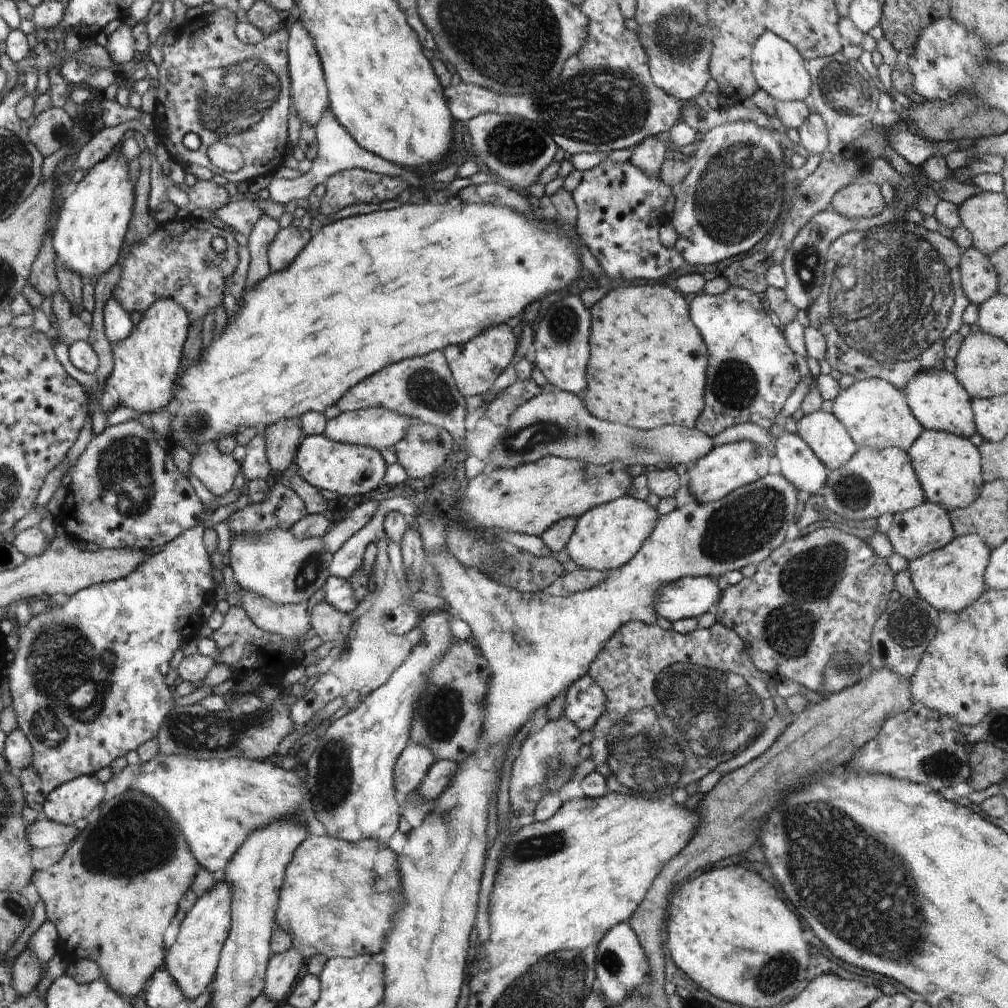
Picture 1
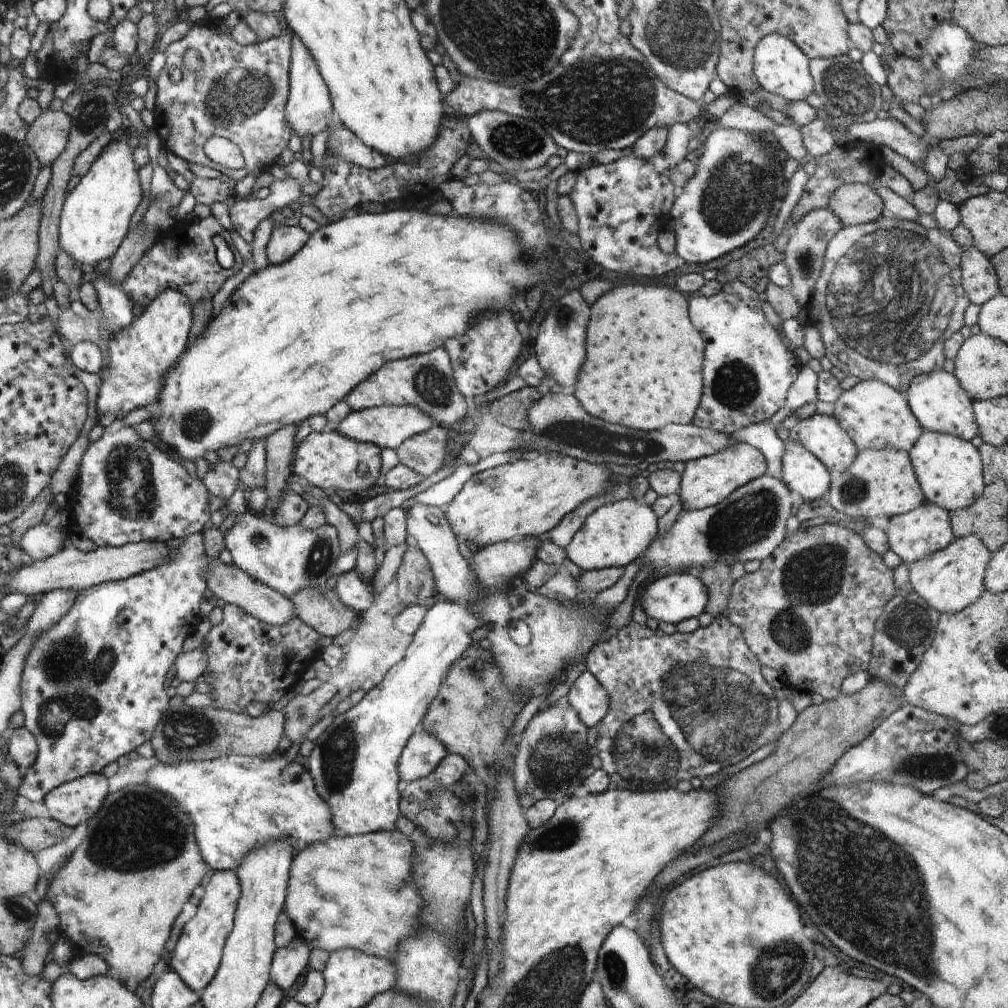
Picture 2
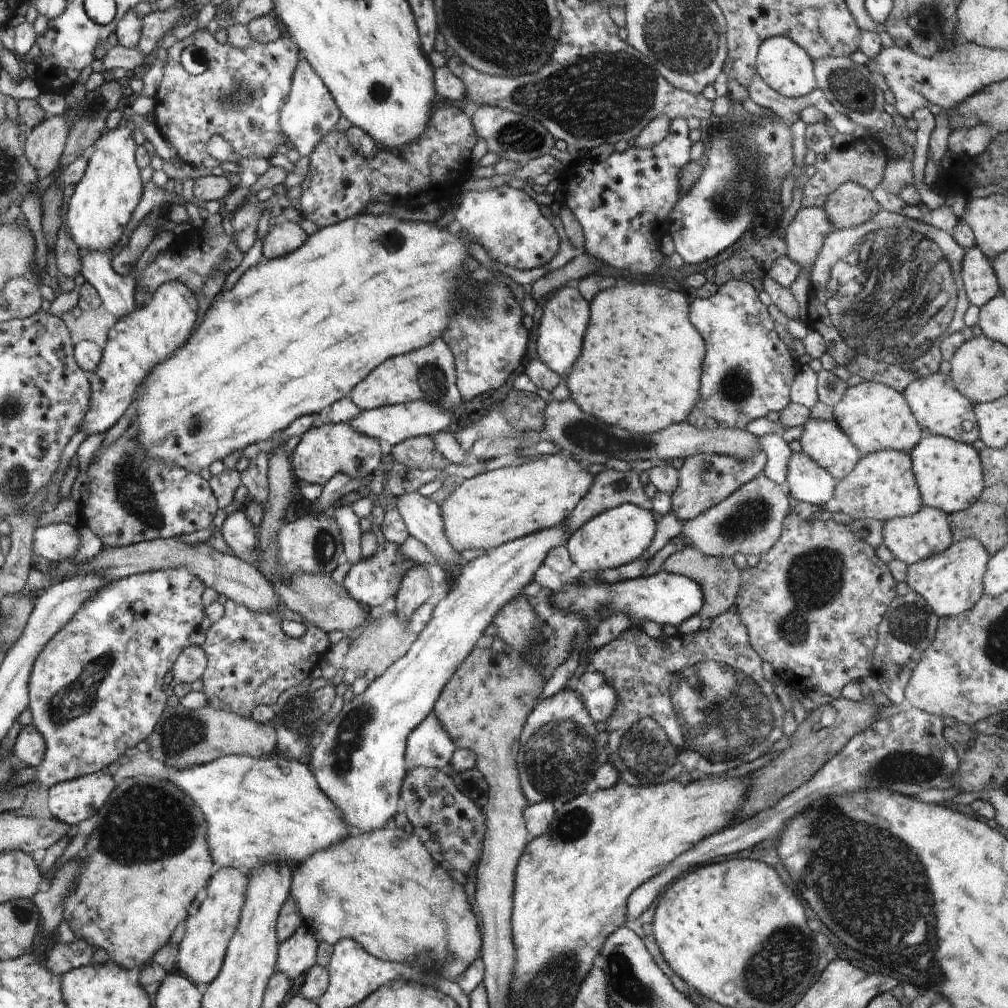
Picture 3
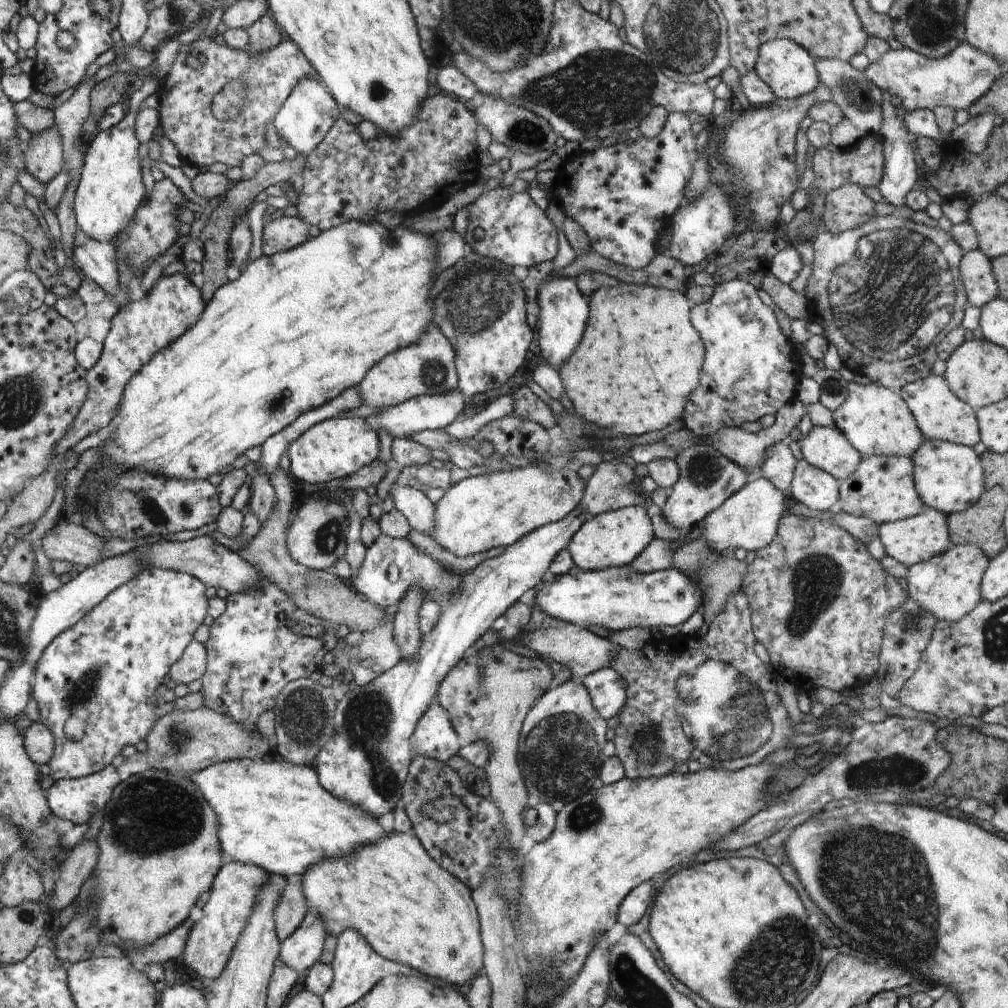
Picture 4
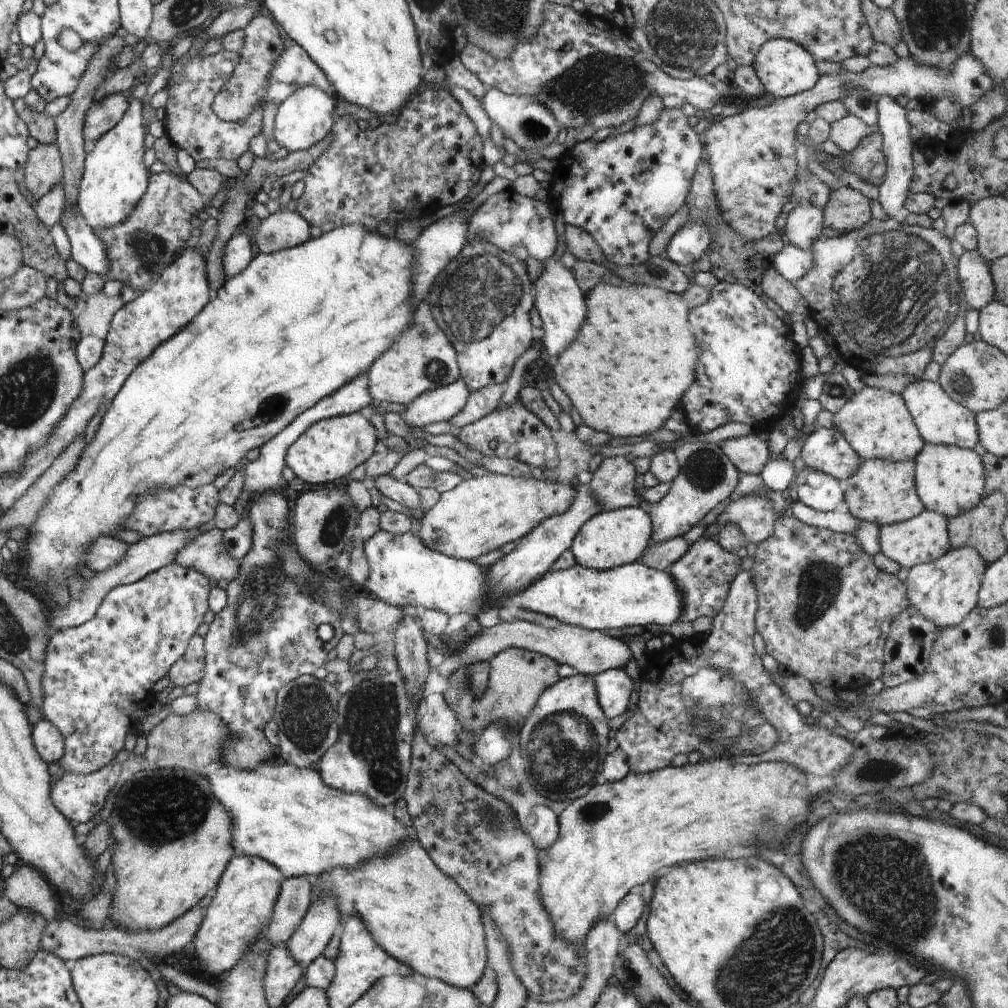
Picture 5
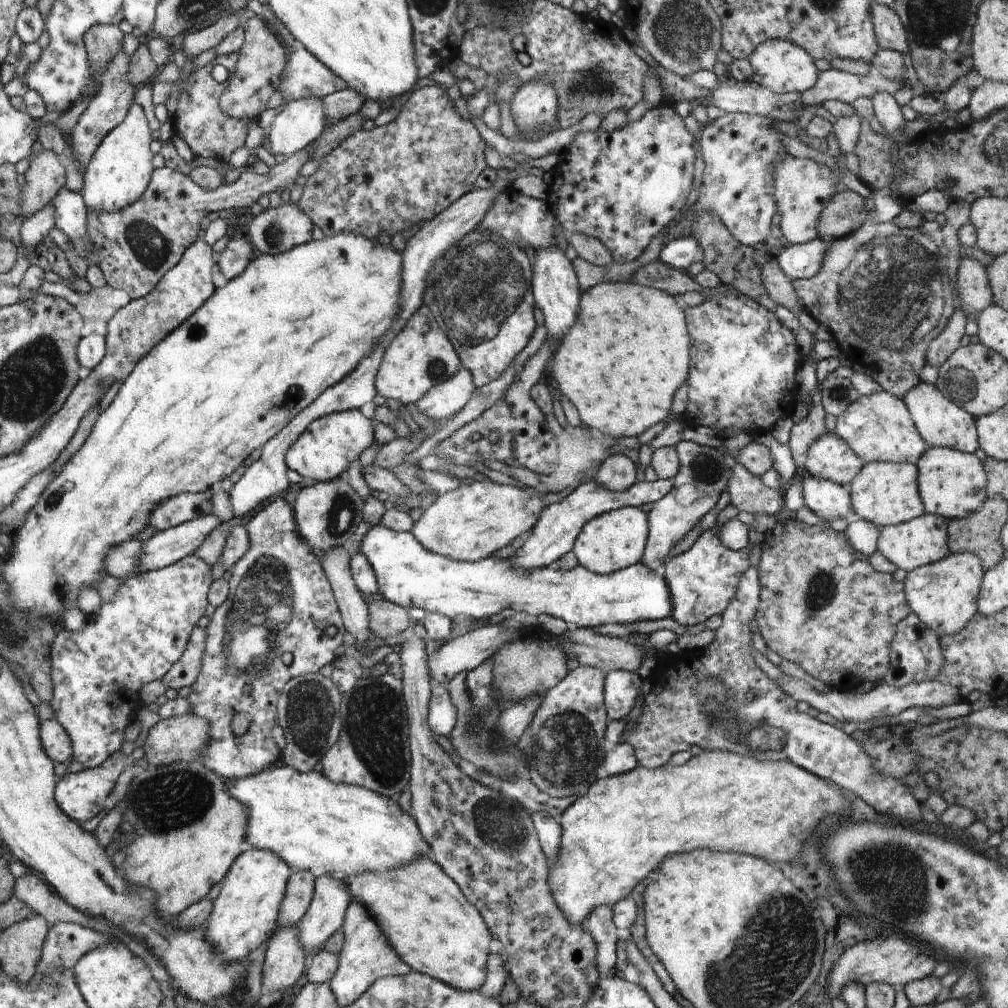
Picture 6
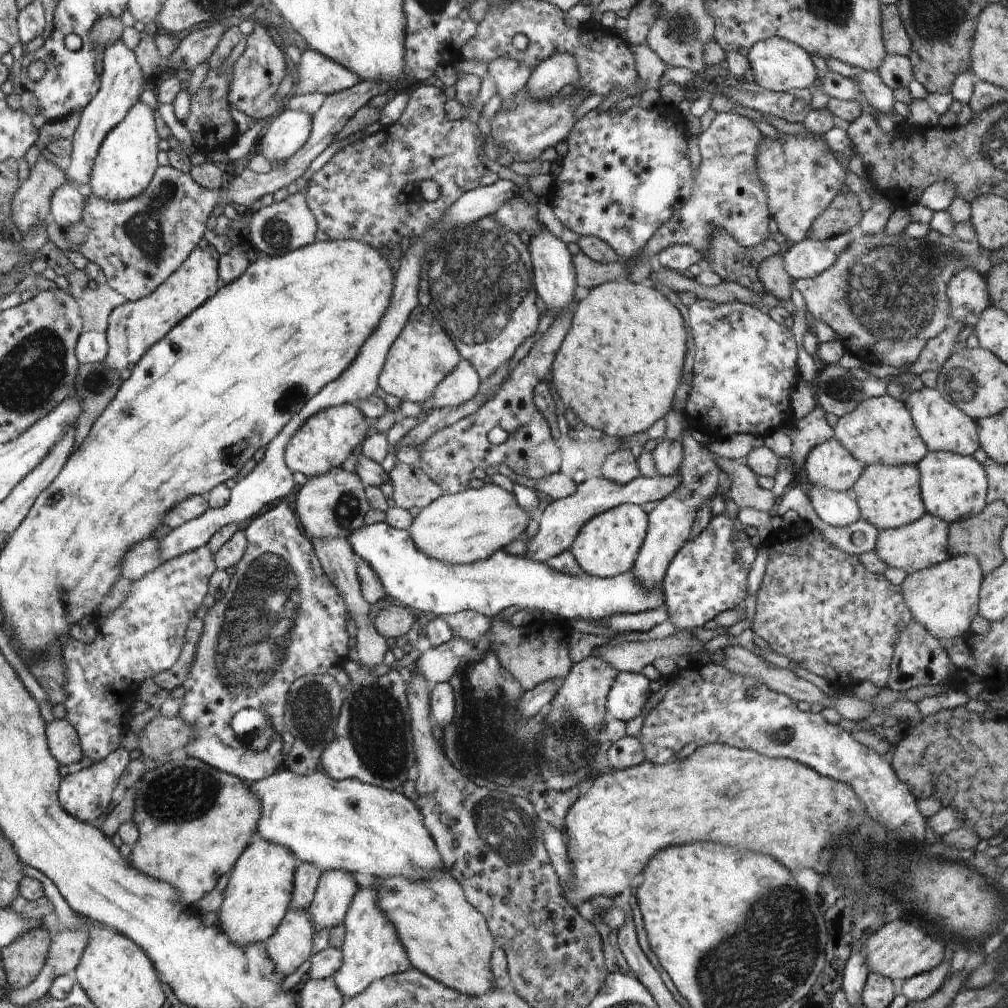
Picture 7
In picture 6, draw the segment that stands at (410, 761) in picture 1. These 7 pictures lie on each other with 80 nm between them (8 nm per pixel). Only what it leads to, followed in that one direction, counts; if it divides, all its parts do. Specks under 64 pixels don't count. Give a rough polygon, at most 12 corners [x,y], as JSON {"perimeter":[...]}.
{"perimeter":[[442,685],[431,689],[431,731],[449,737],[458,710]]}

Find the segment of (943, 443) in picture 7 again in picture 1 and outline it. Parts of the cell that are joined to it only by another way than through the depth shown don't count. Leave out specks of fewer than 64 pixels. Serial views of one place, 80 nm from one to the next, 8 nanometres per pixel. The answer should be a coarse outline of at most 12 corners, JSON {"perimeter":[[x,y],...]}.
{"perimeter":[[945,368],[916,373],[904,395],[924,429],[977,432],[972,398]]}

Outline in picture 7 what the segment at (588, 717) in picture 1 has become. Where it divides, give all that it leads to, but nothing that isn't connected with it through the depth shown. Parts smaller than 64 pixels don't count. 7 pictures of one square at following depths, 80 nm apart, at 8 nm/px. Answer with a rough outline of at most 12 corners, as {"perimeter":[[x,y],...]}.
{"perimeter":[[619,672],[608,714],[625,723],[653,694],[642,673]]}

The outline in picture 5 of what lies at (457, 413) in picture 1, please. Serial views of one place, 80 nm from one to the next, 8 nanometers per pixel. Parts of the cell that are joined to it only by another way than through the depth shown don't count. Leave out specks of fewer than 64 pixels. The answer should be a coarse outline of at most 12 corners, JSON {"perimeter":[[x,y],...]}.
{"perimeter":[[418,304],[367,372],[373,400],[404,406],[460,376],[458,352]]}

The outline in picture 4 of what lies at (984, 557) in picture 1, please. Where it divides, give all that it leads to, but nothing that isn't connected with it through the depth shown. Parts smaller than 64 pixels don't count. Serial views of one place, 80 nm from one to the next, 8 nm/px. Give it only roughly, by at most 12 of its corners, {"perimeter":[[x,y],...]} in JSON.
{"perimeter":[[953,545],[907,567],[908,596],[938,621],[981,601],[988,561]]}

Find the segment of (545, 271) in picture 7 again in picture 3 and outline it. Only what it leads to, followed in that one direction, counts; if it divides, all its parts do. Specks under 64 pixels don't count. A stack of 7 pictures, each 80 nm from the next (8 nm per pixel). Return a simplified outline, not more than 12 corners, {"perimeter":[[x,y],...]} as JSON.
{"perimeter":[[564,285],[546,300],[538,356],[565,380],[581,355],[589,302]]}

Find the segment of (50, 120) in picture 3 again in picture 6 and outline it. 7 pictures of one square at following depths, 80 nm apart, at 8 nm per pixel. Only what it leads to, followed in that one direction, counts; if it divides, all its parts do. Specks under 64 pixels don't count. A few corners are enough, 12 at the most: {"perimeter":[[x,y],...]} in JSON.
{"perimeter":[[56,153],[34,155],[19,203],[34,216],[67,184]]}

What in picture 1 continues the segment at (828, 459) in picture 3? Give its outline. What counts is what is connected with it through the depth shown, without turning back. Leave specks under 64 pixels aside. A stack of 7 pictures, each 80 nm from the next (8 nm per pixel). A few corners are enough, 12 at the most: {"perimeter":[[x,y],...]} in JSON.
{"perimeter":[[822,409],[796,433],[830,472],[858,450],[842,423]]}

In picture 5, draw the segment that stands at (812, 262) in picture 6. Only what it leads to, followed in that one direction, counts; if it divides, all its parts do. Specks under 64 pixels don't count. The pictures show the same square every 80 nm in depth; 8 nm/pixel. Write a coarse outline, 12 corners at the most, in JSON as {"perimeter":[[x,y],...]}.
{"perimeter":[[787,245],[773,267],[793,285],[814,266],[811,249]]}

